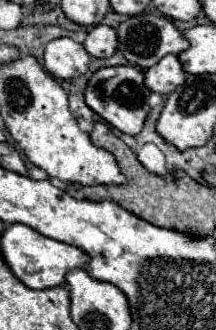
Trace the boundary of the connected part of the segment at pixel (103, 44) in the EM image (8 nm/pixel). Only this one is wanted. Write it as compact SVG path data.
M104 24L94 26L84 40L86 52L94 58L110 58L116 52L116 46L118 46L116 30Z

